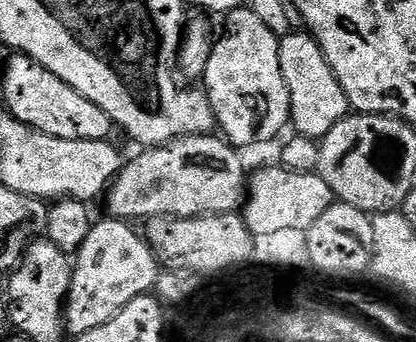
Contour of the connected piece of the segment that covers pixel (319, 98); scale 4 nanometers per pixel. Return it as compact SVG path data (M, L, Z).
M289 33L283 36L278 49L278 61L282 61L282 77L286 77L286 89L290 93L290 109L292 110L290 123L293 128L296 126L297 136L319 141L326 133L330 133L330 129L334 129L334 125L338 125L338 121L348 118L350 108L346 93L342 85L338 85L338 77L334 77L334 69L330 69L319 43L312 38L311 34Z

